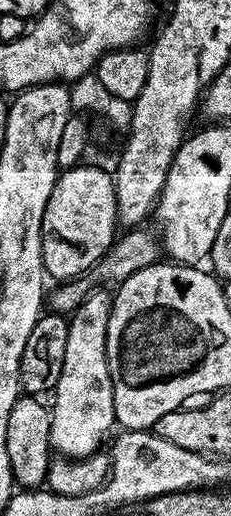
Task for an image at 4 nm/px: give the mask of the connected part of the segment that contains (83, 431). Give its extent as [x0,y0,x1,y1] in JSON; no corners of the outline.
[50,289,116,457]

